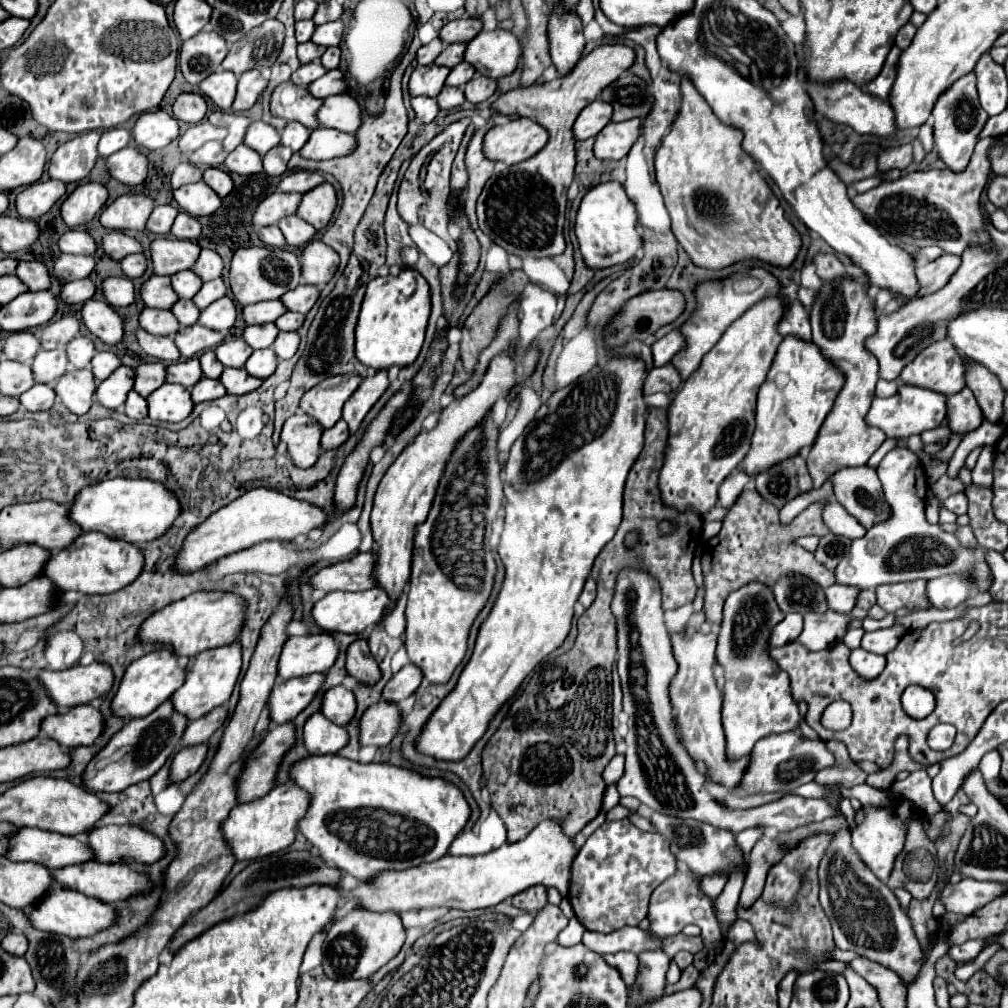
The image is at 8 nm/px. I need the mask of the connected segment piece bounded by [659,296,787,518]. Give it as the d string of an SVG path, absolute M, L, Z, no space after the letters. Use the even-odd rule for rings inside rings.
M773 296L751 306L741 318L737 318L727 332L721 336L717 346L703 358L697 372L693 372L675 394L669 410L667 410L667 426L669 438L663 458L663 468L659 472L659 490L665 506L675 508L679 512L693 510L701 518L717 504L717 490L721 482L739 466L749 450L749 442L755 430L755 402L757 390L763 384L771 362L777 354L783 336L777 332L777 324L785 316L787 302L783 296Z

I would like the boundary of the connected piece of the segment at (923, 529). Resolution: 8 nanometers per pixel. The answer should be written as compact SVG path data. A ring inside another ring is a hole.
M907 448L891 450L877 466L879 480L885 490L885 500L891 506L891 518L887 522L875 524L863 538L851 544L847 558L835 570L839 584L859 586L861 590L875 590L881 584L907 582L907 580L931 580L947 574L969 576L979 592L989 592L991 570L981 548L963 546L957 542L955 534L947 534L939 524L929 524L925 518L925 498L927 498L927 476L921 460Z

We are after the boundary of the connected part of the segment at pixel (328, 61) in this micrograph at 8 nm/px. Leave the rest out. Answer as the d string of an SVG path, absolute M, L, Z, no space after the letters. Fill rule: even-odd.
M327 48L325 54L321 56L321 64L331 70L331 68L337 68L339 66L339 58L341 58L341 50L339 48Z

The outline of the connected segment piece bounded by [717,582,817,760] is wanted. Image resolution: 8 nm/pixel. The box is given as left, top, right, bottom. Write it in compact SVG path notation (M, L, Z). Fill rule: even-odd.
M761 582L731 592L723 606L723 622L717 642L717 662L725 670L723 686L723 728L727 736L729 758L741 758L751 752L751 746L767 734L791 732L801 728L804 736L817 739L817 733L803 722L797 702L789 688L789 674L783 674L775 660L769 658L771 630L785 618L779 610L773 592Z

